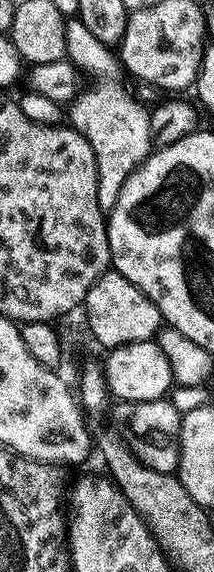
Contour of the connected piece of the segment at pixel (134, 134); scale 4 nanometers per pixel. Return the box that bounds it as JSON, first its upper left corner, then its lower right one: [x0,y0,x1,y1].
[65,16,155,212]

